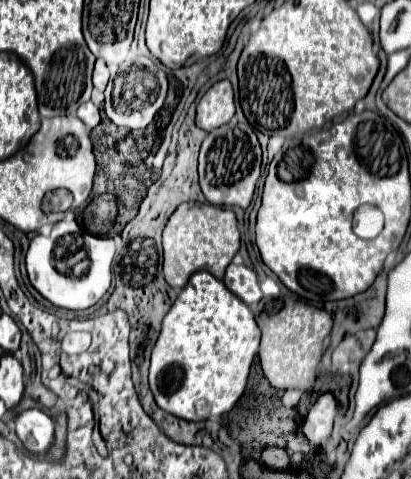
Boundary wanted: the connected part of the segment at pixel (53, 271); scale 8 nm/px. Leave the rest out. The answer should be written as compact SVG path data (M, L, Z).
M72 220L58 222L50 236L36 234L26 252L26 272L30 284L54 306L66 310L86 310L94 306L110 288L112 258L116 246L108 236L94 236Z

